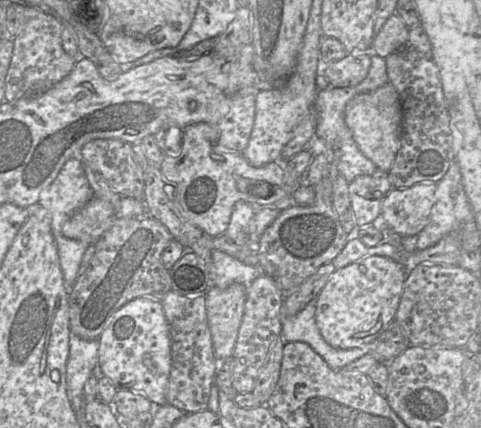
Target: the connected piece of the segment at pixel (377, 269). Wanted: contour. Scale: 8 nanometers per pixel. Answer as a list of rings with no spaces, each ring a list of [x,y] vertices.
[[[378,255],[335,270],[316,298],[315,319],[324,340],[341,349],[376,340],[395,319],[407,273],[402,264]]]

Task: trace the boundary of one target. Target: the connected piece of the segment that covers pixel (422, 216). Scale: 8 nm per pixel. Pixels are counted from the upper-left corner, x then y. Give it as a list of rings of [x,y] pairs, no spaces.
[[[437,183],[393,188],[383,199],[380,216],[384,225],[400,237],[417,236],[427,225],[435,203]]]

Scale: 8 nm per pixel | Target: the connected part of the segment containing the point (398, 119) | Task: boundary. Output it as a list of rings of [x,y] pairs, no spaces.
[[[390,82],[373,91],[356,95],[349,101],[344,113],[345,123],[361,153],[374,163],[377,170],[387,173],[400,146],[402,118],[400,97]]]

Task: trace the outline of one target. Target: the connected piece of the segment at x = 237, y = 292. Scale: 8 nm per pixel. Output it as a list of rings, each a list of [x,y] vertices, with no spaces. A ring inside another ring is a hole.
[[[233,283],[225,289],[211,286],[205,293],[207,319],[217,361],[229,359],[234,351],[244,312],[246,287]]]

